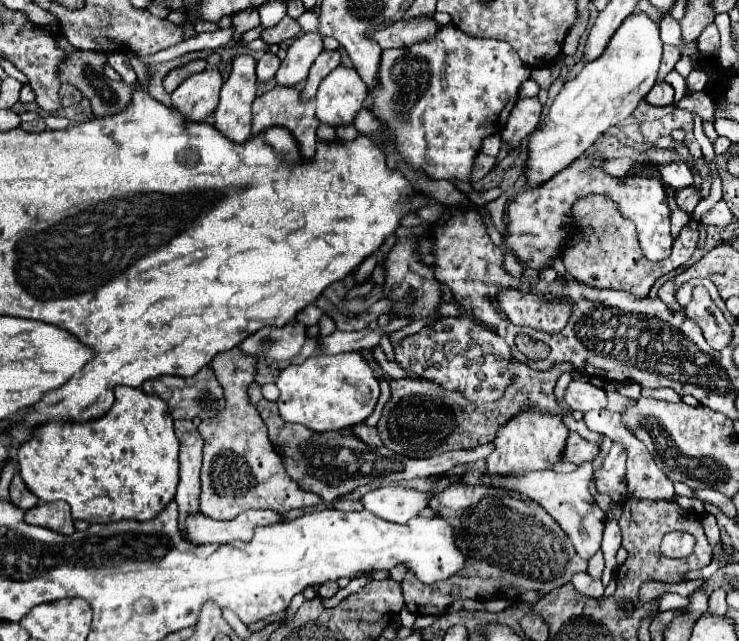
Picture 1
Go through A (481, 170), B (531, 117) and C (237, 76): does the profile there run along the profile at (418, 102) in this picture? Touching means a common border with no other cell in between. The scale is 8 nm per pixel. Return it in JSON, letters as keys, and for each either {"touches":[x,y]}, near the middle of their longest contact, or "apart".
{"A":{"touches":[471,166]},"B":{"touches":[508,117]},"C":"apart"}

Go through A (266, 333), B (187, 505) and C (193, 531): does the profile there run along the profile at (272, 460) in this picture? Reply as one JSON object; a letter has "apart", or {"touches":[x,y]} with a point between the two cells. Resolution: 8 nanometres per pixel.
{"A":{"touches":[247,355]},"B":{"touches":[200,467]},"C":{"touches":[239,514]}}

